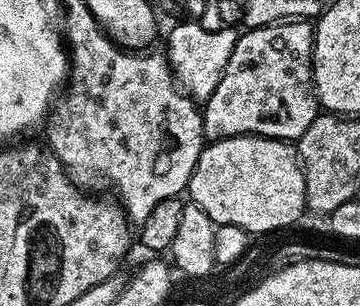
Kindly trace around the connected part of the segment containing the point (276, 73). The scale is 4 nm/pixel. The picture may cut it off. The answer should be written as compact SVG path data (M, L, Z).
M283 21L274 24L273 27L251 27L243 30L239 34L236 45L232 49L232 57L228 57L228 65L224 69L224 77L220 85L210 94L209 99L205 100L204 110L202 111L202 133L207 140L231 139L237 135L262 135L266 139L280 139L283 141L297 141L302 138L303 133L312 125L312 121L320 113L318 96L314 94L312 82L312 64L314 62L314 33L315 28L306 21Z

